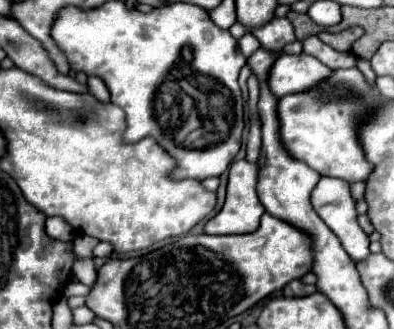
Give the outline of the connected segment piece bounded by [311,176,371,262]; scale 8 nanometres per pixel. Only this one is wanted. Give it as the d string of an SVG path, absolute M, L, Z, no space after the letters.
M321 176L319 184L315 186L313 194L311 194L311 204L315 208L315 212L323 218L323 222L337 234L341 246L347 250L347 254L359 262L365 260L371 252L369 252L369 236L361 230L361 226L357 224L357 210L355 210L355 200L351 196L349 190L349 182L339 180L339 178L329 178L329 176Z

